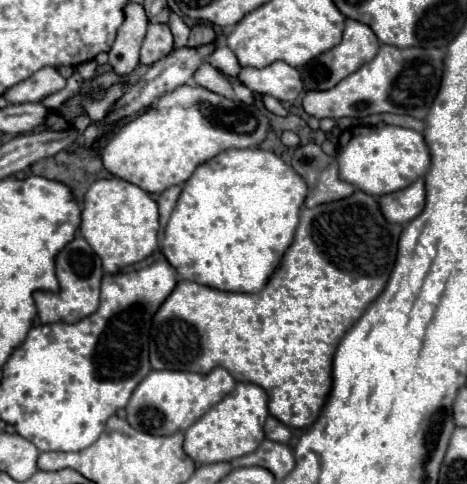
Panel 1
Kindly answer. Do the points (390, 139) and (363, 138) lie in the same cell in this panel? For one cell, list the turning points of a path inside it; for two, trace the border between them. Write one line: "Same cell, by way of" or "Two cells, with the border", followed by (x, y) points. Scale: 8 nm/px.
Same cell, by way of (376, 140)

